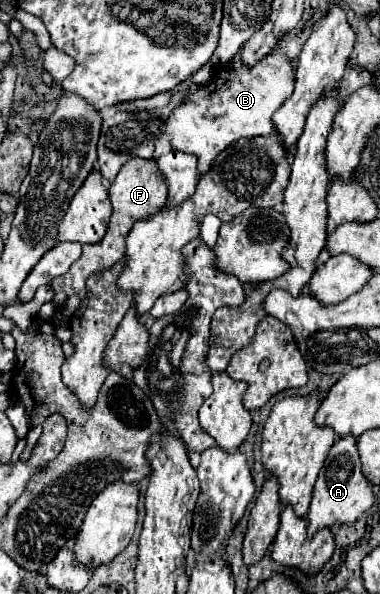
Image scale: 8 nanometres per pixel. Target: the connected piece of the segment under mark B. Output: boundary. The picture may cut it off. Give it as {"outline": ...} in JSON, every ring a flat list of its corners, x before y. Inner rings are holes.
{"outline":[[270,54,258,66,238,66,238,56,230,66,216,68,208,86,200,86,194,94,188,94,184,104,178,106,166,120,166,134,172,138,172,146,182,152,196,154,198,174,206,174,216,156,234,144,238,138,270,136,274,134,272,114,294,90,294,66,282,54]]}

